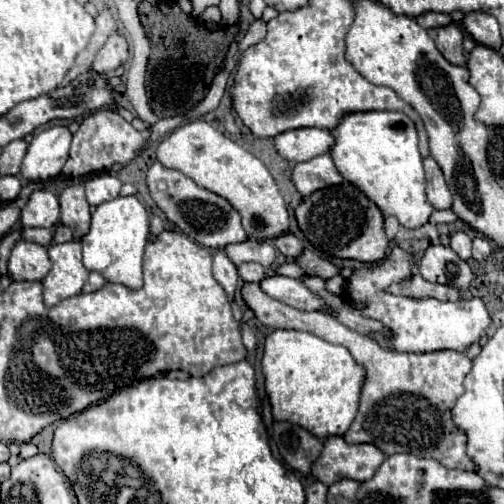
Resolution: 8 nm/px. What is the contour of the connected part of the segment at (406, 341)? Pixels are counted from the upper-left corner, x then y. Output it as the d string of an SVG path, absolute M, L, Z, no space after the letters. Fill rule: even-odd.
M393 248L385 264L375 268L355 270L347 282L347 298L367 300L367 308L361 310L365 316L381 320L387 328L393 328L393 350L397 352L435 352L435 350L457 350L463 352L485 334L491 324L491 314L481 298L461 298L457 302L441 302L435 298L413 300L405 296L391 296L385 292L387 284L393 284L413 272L411 254Z

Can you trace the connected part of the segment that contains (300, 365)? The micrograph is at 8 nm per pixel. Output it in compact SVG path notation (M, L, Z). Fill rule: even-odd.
M273 330L265 340L261 366L265 374L265 390L277 420L301 424L317 438L343 436L349 430L357 414L365 368L345 346L329 344L311 332Z

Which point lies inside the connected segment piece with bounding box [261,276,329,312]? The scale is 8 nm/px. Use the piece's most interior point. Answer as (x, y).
(288, 290)

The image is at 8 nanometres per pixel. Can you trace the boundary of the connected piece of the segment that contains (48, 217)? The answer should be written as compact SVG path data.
M37 190L21 212L21 224L23 228L53 228L59 214L59 198L51 190Z

